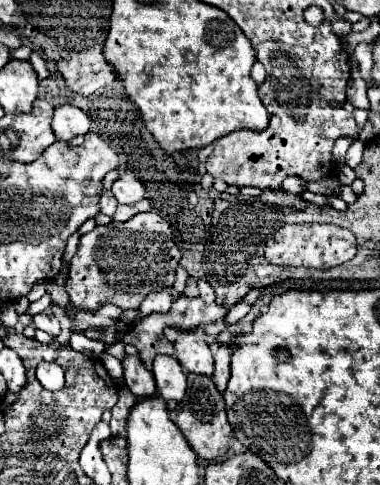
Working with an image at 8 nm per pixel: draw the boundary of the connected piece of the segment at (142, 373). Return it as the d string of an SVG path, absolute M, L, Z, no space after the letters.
M126 357L122 361L122 367L124 367L124 383L134 395L138 395L140 399L148 399L156 393L156 381L152 373L140 363L140 359Z

